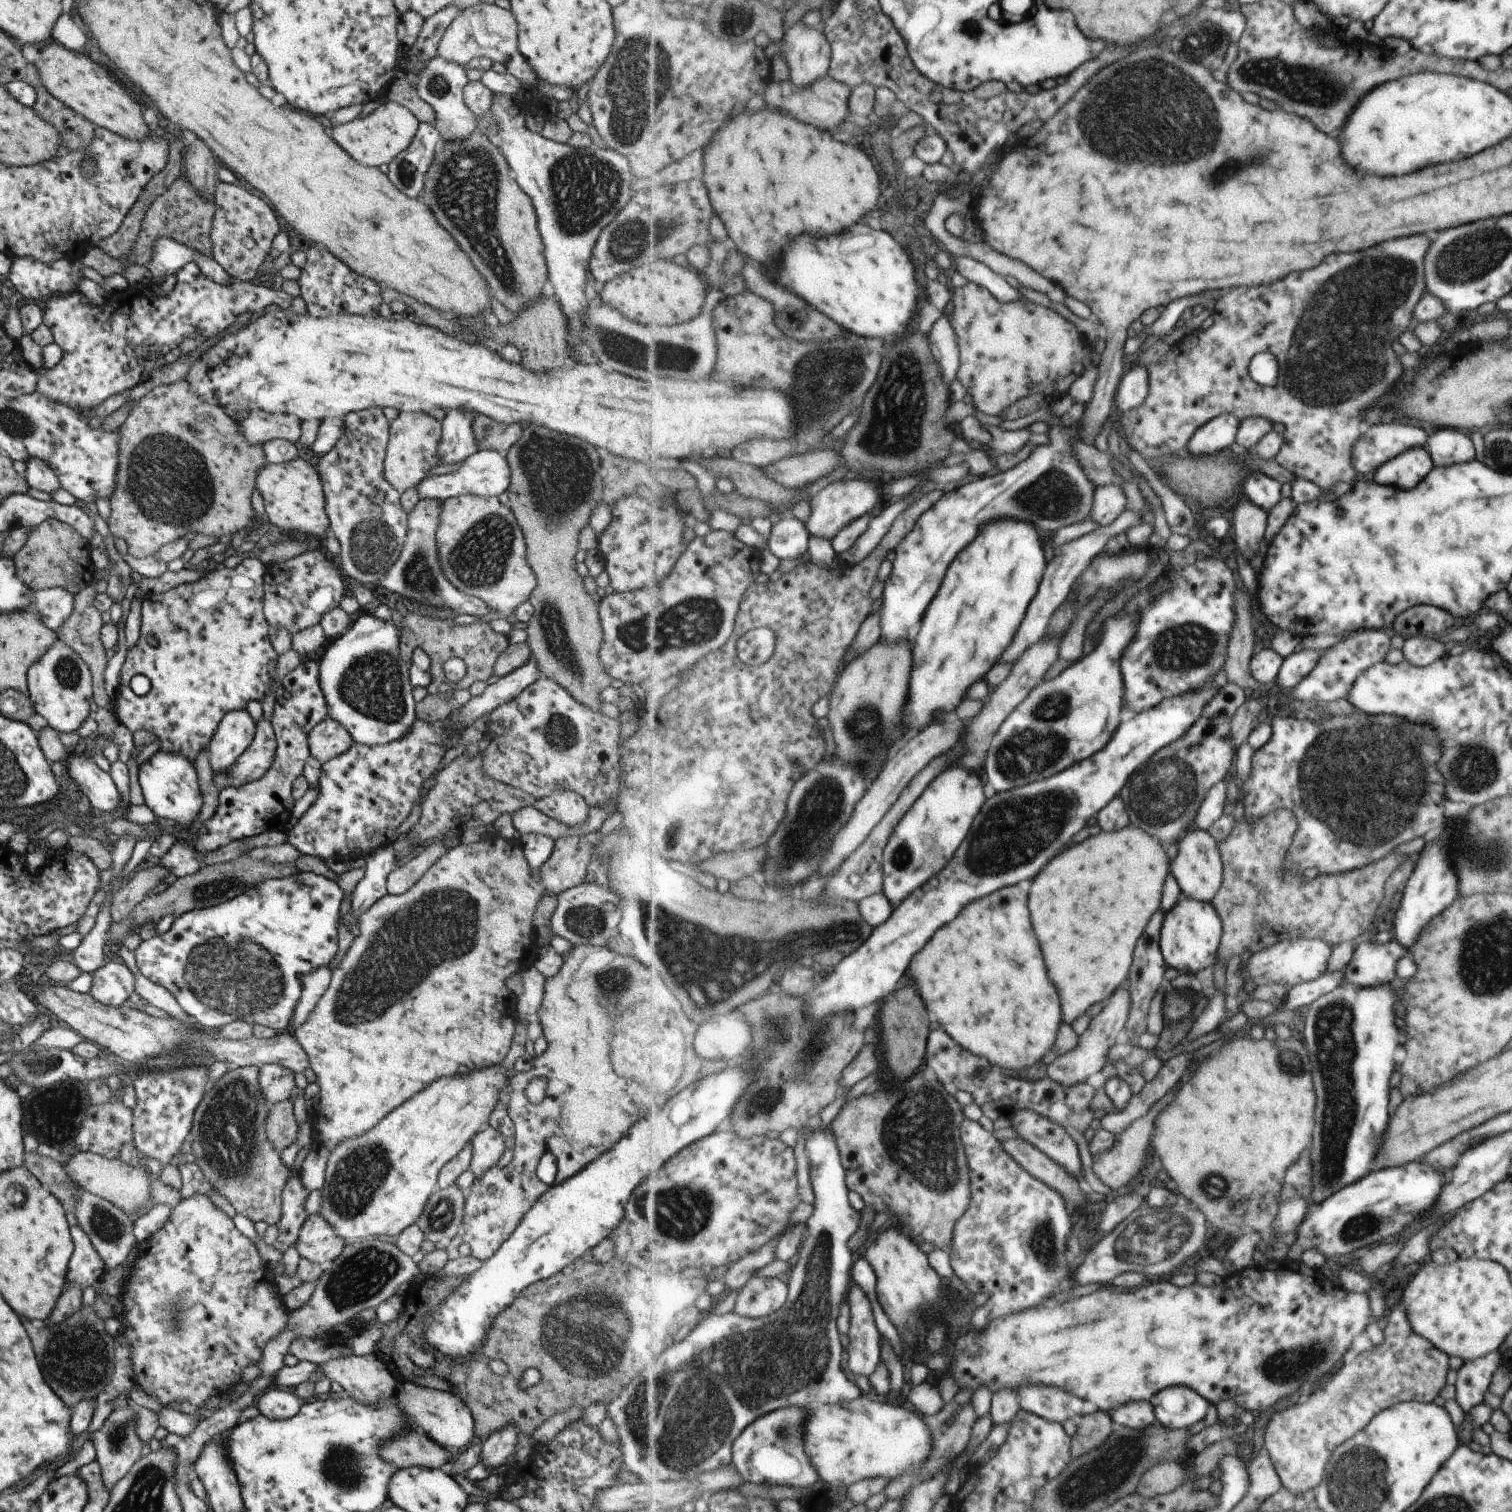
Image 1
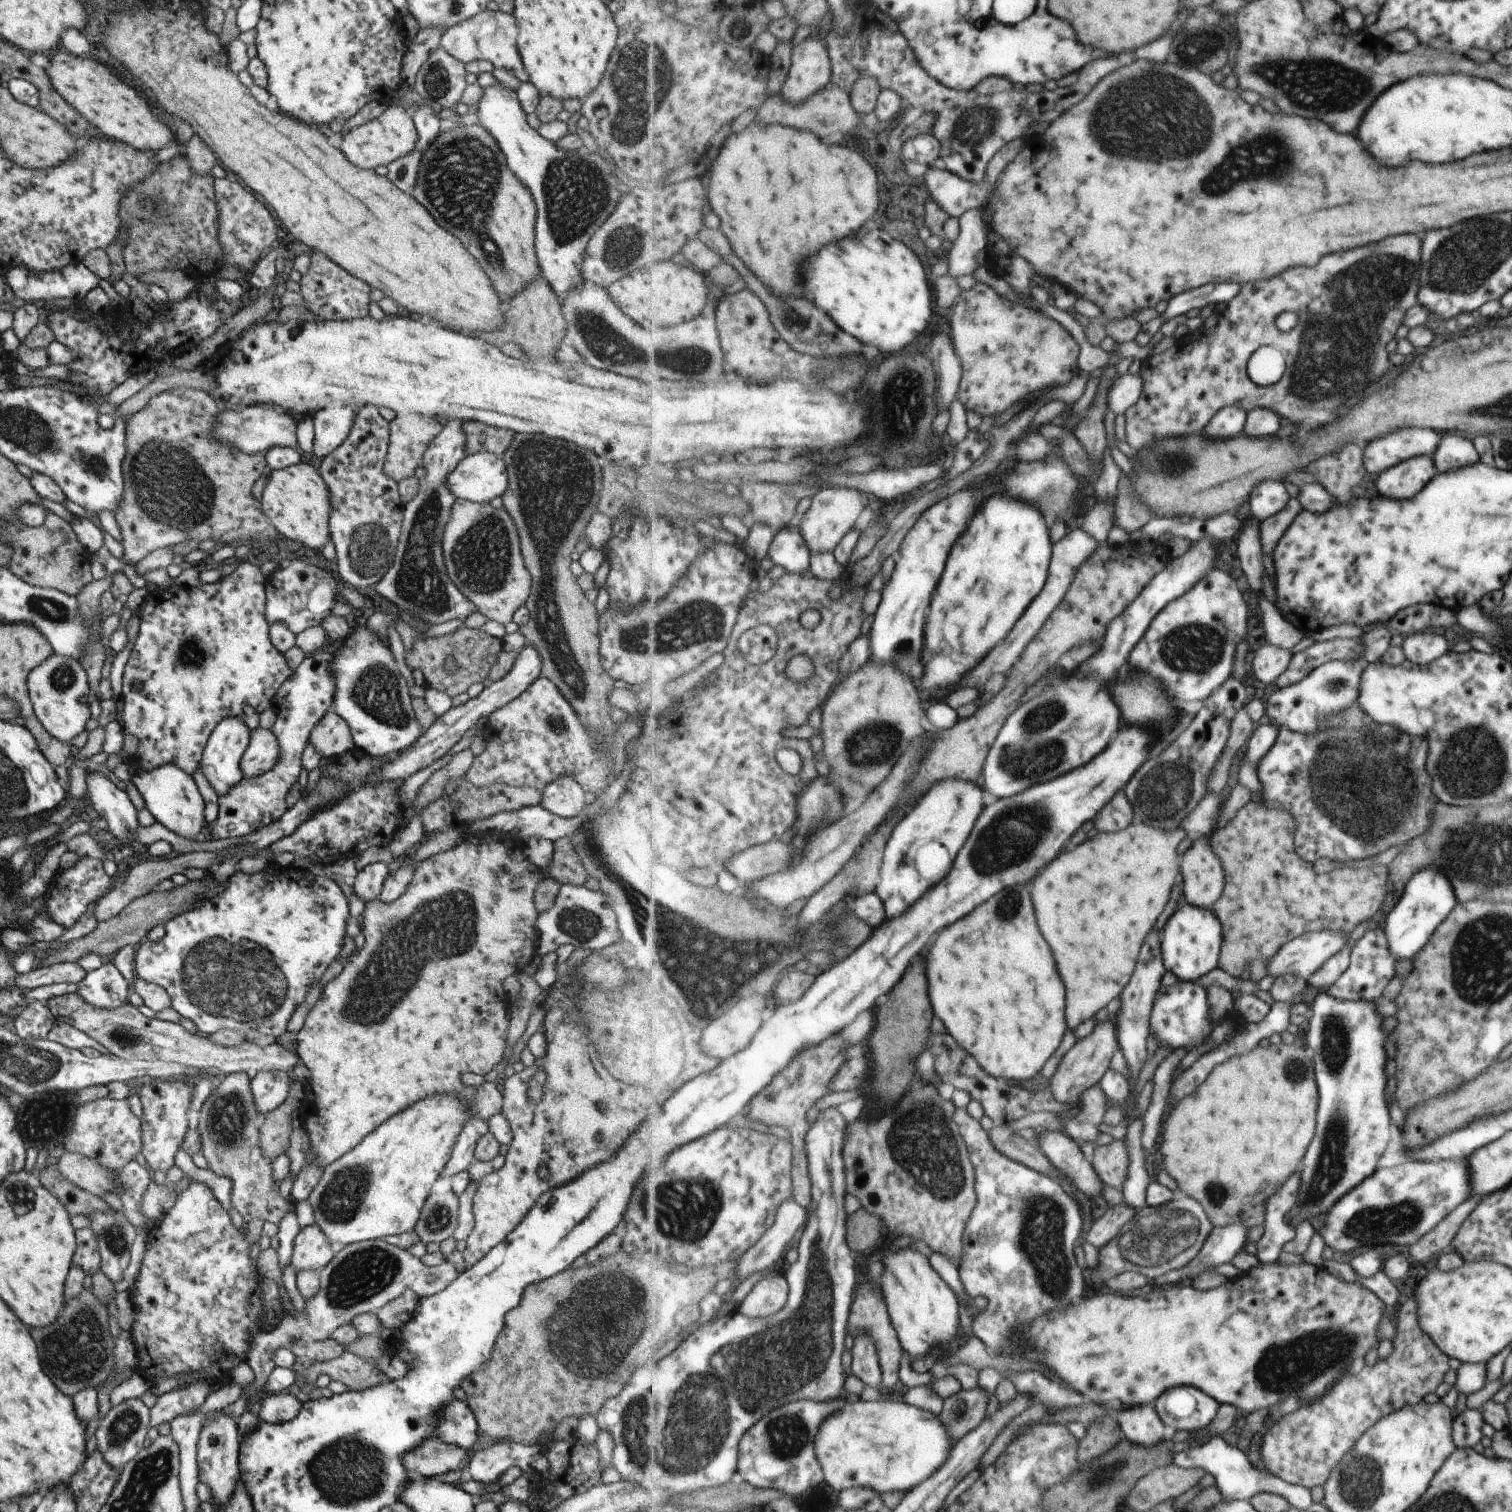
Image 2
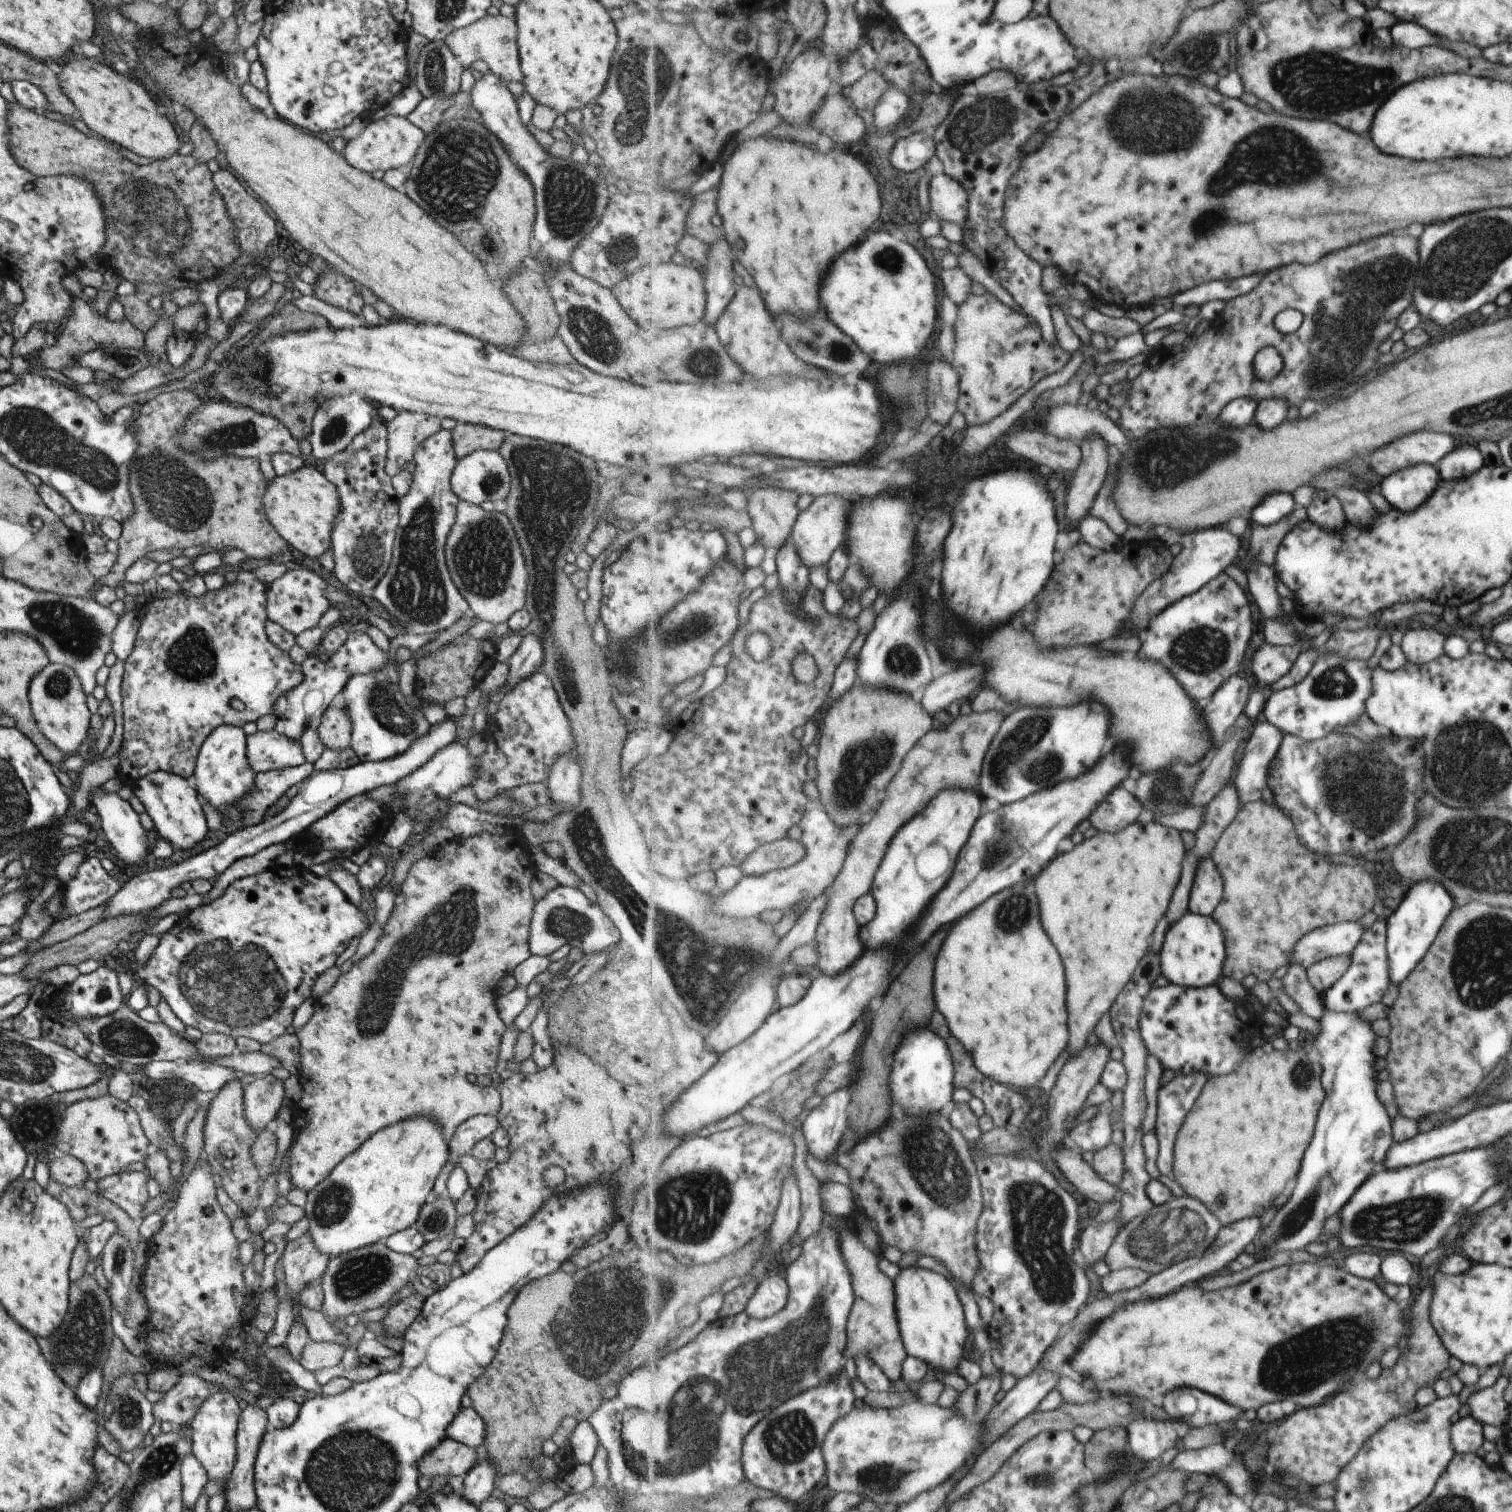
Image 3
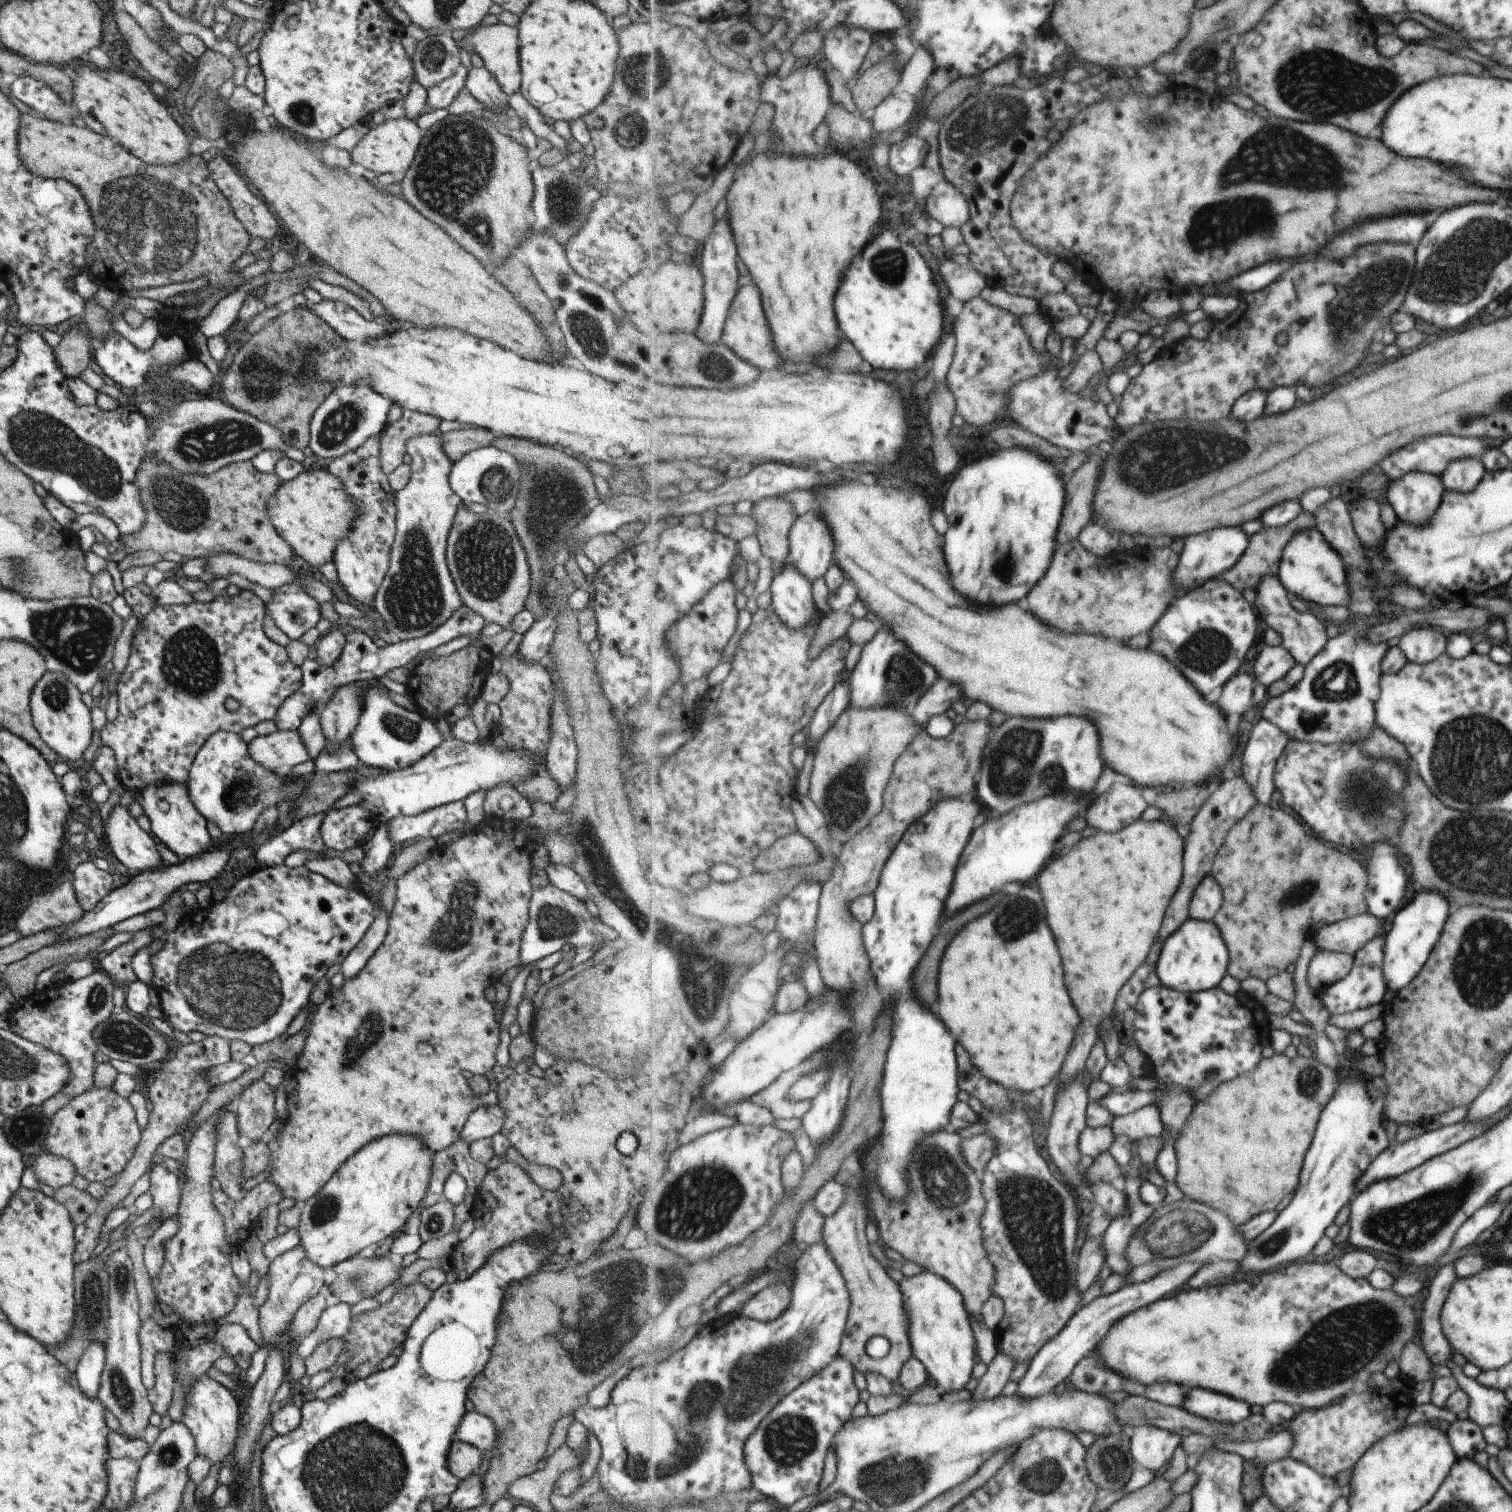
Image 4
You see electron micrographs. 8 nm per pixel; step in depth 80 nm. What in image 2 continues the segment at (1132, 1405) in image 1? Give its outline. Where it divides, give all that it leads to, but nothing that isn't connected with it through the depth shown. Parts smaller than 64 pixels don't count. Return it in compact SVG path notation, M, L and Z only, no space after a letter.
M1155 1404L1128 1407L1119 1413L1117 1421L1125 1436L1146 1447L1167 1441L1171 1435L1171 1430L1161 1420Z

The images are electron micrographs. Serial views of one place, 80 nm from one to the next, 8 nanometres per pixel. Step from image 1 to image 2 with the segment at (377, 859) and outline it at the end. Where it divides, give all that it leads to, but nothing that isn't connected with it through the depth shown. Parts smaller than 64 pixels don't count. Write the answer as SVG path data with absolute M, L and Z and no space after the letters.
M382 861L365 865L362 870L349 881L352 885L353 893L364 903L377 899L380 895L383 881L391 869L392 867Z

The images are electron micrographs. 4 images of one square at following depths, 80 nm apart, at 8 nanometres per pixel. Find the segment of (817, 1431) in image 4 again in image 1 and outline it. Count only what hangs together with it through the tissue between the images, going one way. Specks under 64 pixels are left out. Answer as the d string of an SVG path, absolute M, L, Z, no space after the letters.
M789 1407L779 1409L752 1422L735 1438L733 1464L745 1480L757 1484L784 1484L796 1487L811 1487L820 1476L811 1464L804 1446L804 1424L809 1408Z

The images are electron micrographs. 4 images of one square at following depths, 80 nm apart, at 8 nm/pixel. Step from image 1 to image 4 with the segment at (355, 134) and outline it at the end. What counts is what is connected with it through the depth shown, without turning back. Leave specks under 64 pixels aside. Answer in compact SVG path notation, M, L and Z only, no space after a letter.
M407 117L384 120L371 126L367 133L351 148L351 151L348 152L350 161L377 175L389 173L401 178L414 159L422 135L423 131L415 125L415 120L409 120Z

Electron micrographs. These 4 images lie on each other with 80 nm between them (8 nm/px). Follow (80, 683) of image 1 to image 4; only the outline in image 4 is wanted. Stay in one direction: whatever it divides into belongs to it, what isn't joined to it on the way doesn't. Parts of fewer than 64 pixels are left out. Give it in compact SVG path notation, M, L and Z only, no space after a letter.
M45 671L32 688L28 705L33 726L41 740L55 753L59 760L78 768L81 766L81 753L91 742L92 726L90 710L79 697L80 692L72 685L65 674Z

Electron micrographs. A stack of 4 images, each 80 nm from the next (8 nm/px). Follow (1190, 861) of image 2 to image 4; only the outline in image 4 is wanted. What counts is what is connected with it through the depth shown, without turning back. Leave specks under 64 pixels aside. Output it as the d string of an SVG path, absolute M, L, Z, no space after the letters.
M1209 873L1197 887L1190 904L1190 916L1197 920L1211 921L1217 916L1223 904L1222 886Z

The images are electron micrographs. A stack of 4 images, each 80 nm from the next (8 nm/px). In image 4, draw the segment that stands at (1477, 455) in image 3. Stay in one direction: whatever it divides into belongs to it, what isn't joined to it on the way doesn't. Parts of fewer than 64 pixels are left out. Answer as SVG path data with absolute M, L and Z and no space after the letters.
M1465 457L1447 463L1443 476L1439 476L1442 485L1455 492L1469 492L1481 480L1485 470L1481 461L1475 457Z

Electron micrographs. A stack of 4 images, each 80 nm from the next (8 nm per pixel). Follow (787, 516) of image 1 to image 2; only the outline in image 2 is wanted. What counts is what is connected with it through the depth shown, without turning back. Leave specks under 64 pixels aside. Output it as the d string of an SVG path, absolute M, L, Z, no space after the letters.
M798 527L782 528L769 545L767 554L775 564L784 566L789 573L808 571L810 546Z

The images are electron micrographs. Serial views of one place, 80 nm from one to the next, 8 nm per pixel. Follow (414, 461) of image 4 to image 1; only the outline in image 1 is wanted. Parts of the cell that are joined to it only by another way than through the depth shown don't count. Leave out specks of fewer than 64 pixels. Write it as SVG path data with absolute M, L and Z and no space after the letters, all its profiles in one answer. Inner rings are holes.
M447 409L440 421L438 455L440 464L451 464L477 452L478 442L472 431L473 414L467 409ZM421 498L418 499L415 508L409 514L406 514L407 530L403 548L393 566L377 585L389 592L411 598L419 606L429 605L436 609L446 607L453 612L457 612L457 614L483 615L489 612L491 608L480 598L466 595L457 590L441 572L434 541L434 530L437 526L441 503L439 500Z

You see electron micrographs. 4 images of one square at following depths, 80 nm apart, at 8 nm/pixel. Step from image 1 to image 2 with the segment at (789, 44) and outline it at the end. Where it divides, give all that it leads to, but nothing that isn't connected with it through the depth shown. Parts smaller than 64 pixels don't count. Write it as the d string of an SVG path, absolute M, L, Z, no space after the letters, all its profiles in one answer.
M807 36L803 42L793 47L791 53L788 77L780 92L788 101L795 104L811 98L819 89L832 82L832 60L828 48L825 48L825 44L817 36Z

